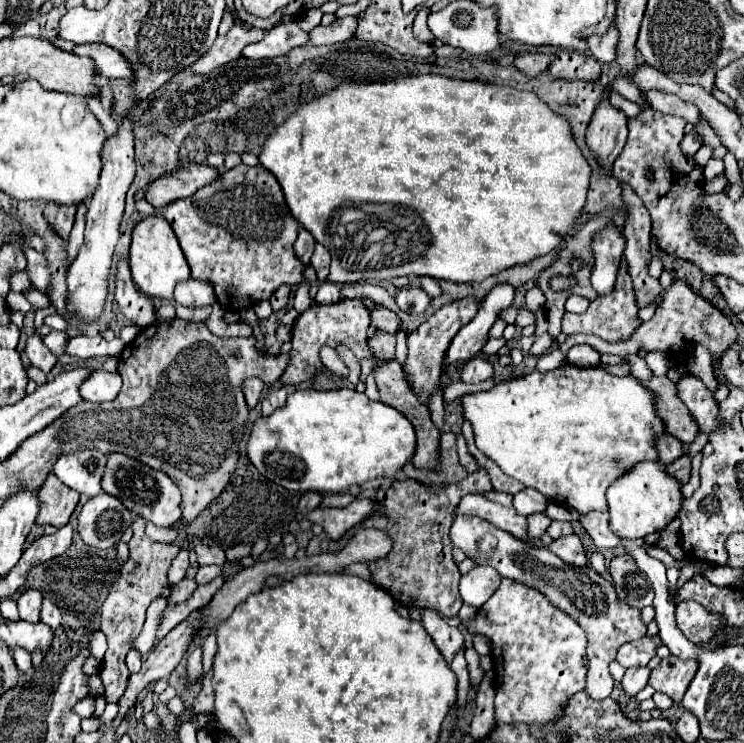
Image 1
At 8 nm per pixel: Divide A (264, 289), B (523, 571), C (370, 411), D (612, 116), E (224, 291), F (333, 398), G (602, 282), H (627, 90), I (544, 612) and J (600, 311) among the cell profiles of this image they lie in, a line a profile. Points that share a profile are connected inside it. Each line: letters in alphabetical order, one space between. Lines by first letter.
A E
B
C F
D
G
H
I
J

